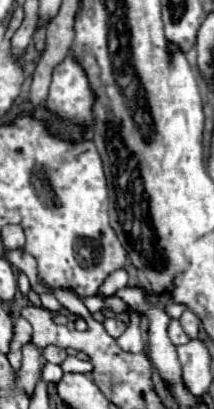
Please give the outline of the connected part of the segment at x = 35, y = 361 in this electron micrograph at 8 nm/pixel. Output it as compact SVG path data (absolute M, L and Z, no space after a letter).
M26 345L22 349L22 355L24 355L24 359L22 359L18 381L20 381L20 385L22 385L22 389L26 393L32 393L34 391L34 385L40 379L40 371L42 371L42 367L44 367L46 361L44 361L40 349L34 347L34 345Z

